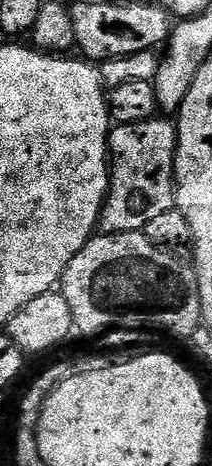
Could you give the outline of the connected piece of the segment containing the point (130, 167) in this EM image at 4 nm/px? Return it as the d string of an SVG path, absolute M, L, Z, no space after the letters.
M165 117L142 123L119 123L109 132L109 192L101 206L99 227L106 235L144 232L147 221L174 210L173 162L177 128Z

